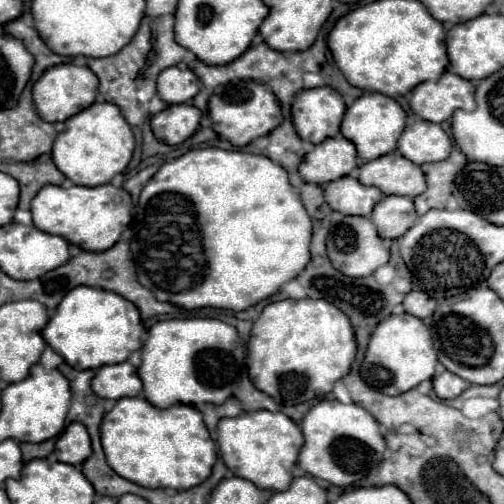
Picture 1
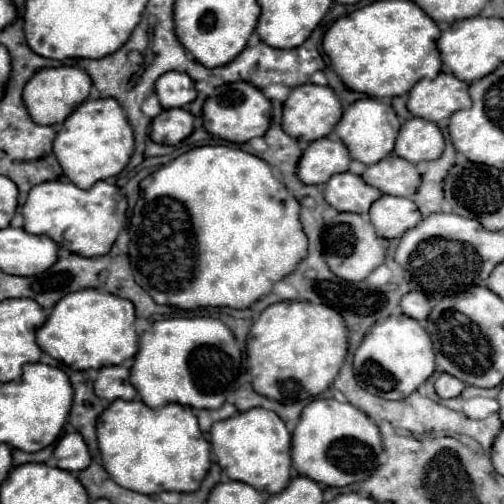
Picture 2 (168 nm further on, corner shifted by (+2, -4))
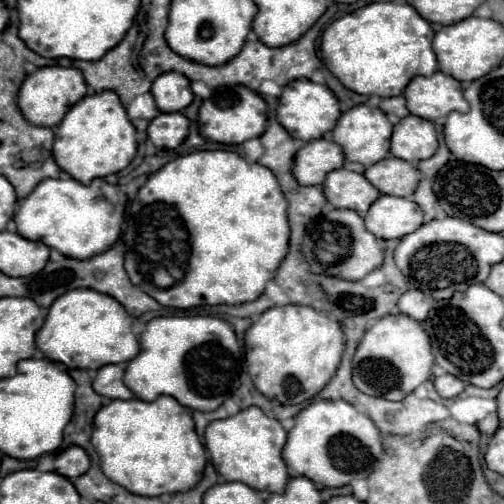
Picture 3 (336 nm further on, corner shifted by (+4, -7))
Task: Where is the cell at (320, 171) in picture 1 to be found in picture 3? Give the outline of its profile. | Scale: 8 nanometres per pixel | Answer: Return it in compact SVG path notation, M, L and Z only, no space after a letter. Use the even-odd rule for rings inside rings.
M325 138L311 140L303 148L299 148L299 152L295 154L293 176L301 186L323 184L325 176L341 168L343 162L345 158L339 144L329 142Z

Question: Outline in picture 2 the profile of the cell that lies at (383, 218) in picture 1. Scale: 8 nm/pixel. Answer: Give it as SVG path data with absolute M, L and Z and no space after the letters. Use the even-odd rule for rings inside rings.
M383 195L379 201L375 201L375 205L371 205L369 217L379 237L393 239L415 227L421 219L421 213L417 205L407 197Z

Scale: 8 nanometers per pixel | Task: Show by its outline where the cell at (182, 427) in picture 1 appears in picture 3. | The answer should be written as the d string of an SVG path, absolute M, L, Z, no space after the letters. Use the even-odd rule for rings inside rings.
M159 396L153 402L139 398L111 400L95 414L91 436L103 474L139 496L161 496L193 488L203 476L207 458L191 414L193 410L177 404L173 396Z

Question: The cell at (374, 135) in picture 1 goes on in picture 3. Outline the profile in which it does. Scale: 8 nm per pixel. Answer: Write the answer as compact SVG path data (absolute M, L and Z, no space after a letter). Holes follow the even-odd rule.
M359 104L347 110L345 114L341 114L341 120L333 130L333 142L337 142L343 148L343 154L347 160L361 162L363 166L371 166L387 156L391 132L393 132L393 126L387 120L385 112L381 112L379 108L371 108L367 104Z

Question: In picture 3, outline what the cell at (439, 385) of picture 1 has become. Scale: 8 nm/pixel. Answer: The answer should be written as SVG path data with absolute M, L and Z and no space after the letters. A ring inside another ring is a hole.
M443 374L443 376L435 378L435 388L437 388L439 396L455 398L465 390L465 384L461 380L457 380L453 374Z

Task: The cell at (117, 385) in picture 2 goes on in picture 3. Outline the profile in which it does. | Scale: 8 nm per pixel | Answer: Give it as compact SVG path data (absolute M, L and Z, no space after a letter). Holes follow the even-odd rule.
M107 364L105 368L97 370L97 378L93 380L93 390L107 398L119 398L129 400L133 398L133 392L123 384L125 368L121 364Z

